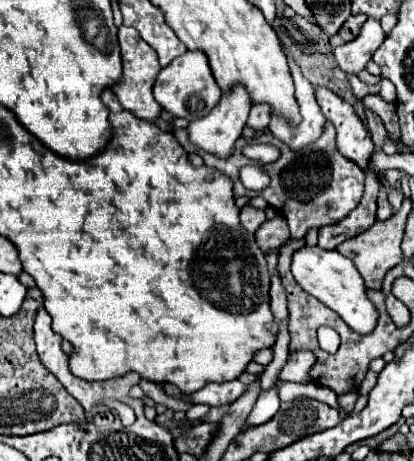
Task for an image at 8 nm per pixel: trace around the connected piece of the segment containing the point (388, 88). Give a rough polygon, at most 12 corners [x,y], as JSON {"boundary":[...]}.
{"boundary":[[389,79],[379,81],[379,95],[387,101],[395,101],[395,85]]}

